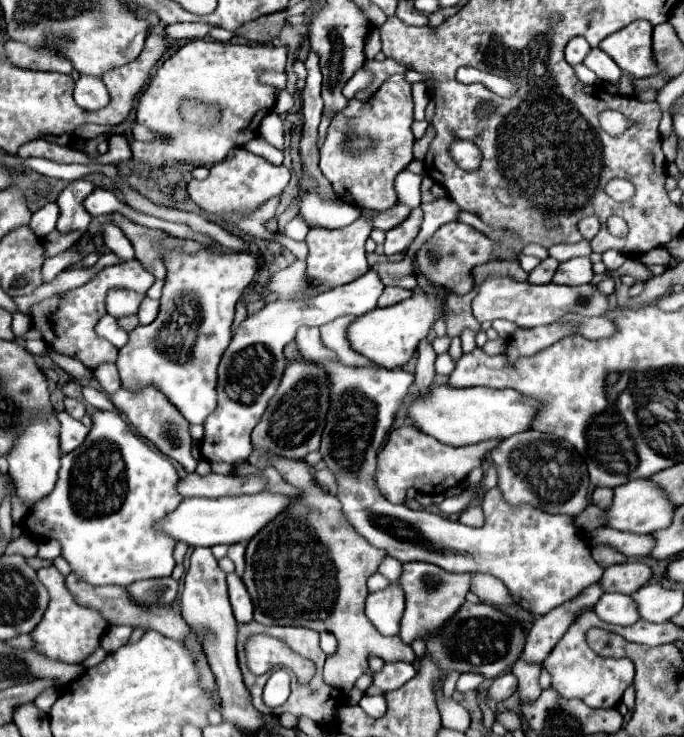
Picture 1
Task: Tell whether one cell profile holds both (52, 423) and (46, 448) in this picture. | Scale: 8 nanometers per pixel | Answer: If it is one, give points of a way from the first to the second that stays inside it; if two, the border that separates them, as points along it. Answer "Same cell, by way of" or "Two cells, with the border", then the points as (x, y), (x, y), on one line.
Same cell, by way of (42, 435)

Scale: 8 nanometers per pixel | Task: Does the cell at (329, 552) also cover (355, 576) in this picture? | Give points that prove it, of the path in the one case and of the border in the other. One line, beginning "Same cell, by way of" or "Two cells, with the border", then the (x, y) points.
Same cell, by way of (330, 552)

